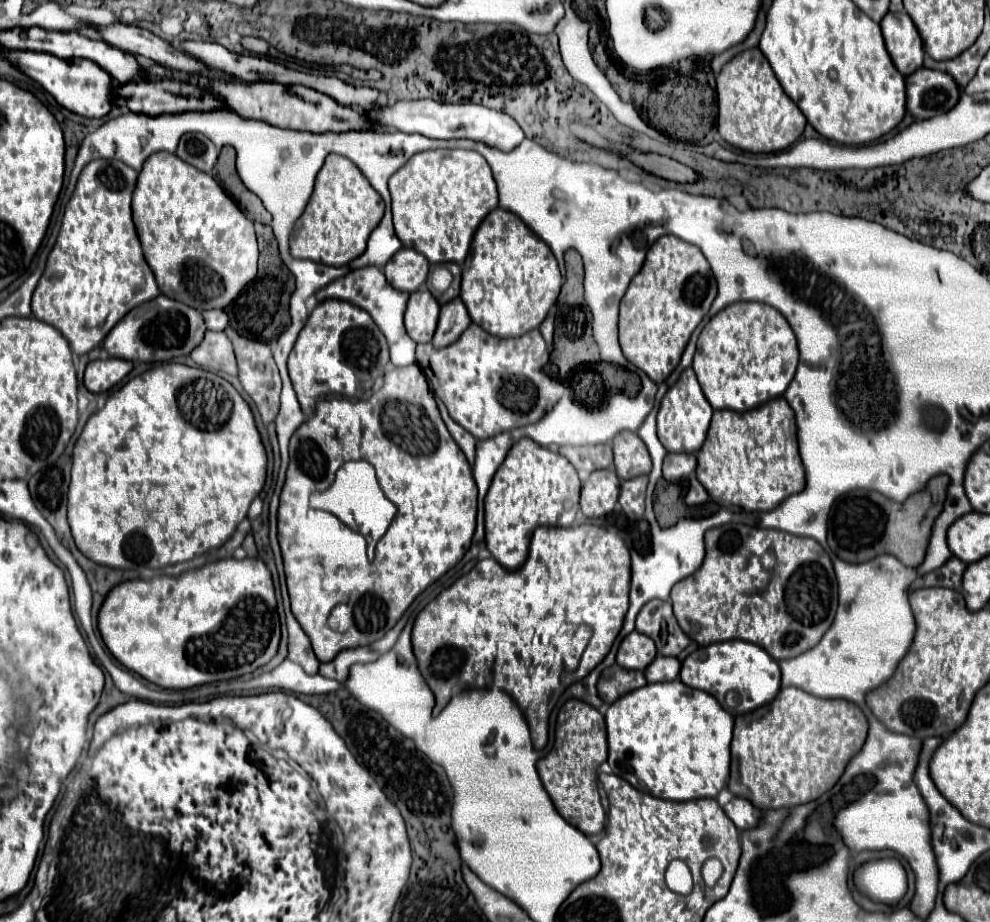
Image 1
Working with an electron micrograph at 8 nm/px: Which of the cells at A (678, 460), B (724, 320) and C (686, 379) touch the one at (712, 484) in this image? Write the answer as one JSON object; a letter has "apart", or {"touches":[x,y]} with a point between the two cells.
{"A":{"touches":[696,464]},"B":{"touches":[749,408]},"C":{"touches":[706,432]}}

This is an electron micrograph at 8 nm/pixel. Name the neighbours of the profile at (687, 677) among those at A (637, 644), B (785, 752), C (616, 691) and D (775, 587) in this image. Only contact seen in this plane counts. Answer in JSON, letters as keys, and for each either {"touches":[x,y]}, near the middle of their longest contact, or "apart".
{"A":"apart","B":{"touches":[758,706]},"C":"apart","D":{"touches":[748,642]}}

